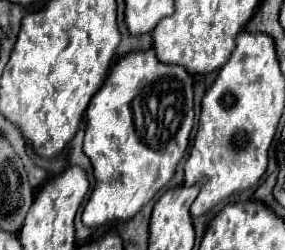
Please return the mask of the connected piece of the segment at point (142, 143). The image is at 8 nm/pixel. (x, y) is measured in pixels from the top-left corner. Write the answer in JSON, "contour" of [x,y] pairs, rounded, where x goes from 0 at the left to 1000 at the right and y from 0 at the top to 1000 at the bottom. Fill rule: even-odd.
{"contour":[[[533,196],[435,220],[372,308],[351,364],[323,388],[302,444],[295,612],[323,644],[337,756],[323,764],[288,892],[302,908],[351,908],[379,884],[449,884],[470,868],[611,700],[618,660],[653,612],[667,524],[681,500],[681,380],[674,308],[632,260],[575,260],[547,236]]]}

